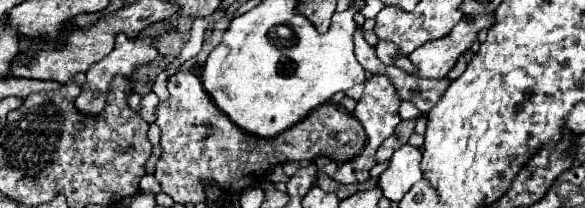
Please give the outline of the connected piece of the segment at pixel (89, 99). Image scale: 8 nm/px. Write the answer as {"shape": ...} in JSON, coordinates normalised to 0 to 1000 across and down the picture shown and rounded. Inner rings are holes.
{"shape":[[[202,163],[198,173],[198,216],[191,236],[188,264],[181,264],[174,293],[168,293],[164,313],[154,322],[150,361],[147,361],[147,399],[140,409],[140,438],[133,457],[133,476],[126,486],[130,524],[150,563],[161,563],[161,553],[171,553],[178,534],[178,505],[181,505],[181,476],[185,476],[185,438],[188,438],[188,399],[198,361],[209,361],[209,370],[222,370],[236,322],[243,313],[253,313],[260,303],[263,284],[270,274],[270,245],[263,226],[263,188],[260,178],[246,178],[246,188],[219,188],[212,163]]]}

